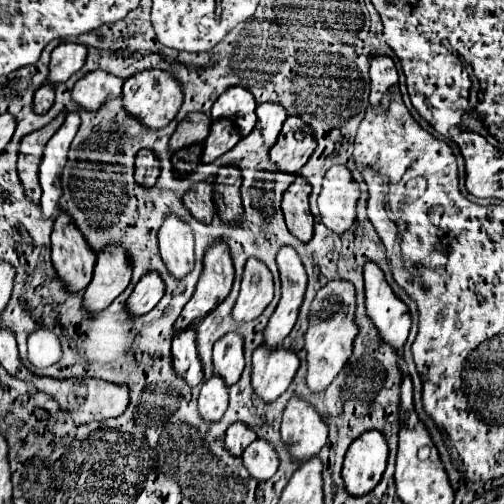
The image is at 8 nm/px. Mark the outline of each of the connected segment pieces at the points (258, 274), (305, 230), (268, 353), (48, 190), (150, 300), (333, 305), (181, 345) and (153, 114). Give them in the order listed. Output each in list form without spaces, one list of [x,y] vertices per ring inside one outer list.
[[[250,257],[244,267],[240,295],[236,299],[232,317],[234,321],[252,321],[256,319],[272,301],[274,283],[270,269],[256,257]]]
[[[296,177],[292,185],[286,189],[284,199],[282,199],[286,225],[290,233],[304,243],[312,239],[312,229],[314,229],[314,217],[308,207],[310,191],[312,191],[312,185],[304,177]]]
[[[260,345],[252,355],[252,387],[254,387],[256,395],[262,397],[264,401],[278,399],[292,383],[298,367],[300,367],[300,359],[298,359],[296,351],[286,349],[286,347],[270,349],[268,345]]]
[[[70,113],[66,117],[64,125],[54,133],[54,137],[48,141],[48,145],[44,149],[44,157],[42,157],[40,171],[38,171],[38,179],[40,179],[40,187],[42,187],[40,207],[44,211],[44,217],[56,215],[58,201],[62,195],[60,175],[66,165],[66,155],[68,155],[74,135],[78,133],[78,127],[80,127],[80,115]]]
[[[150,271],[136,283],[128,301],[128,309],[132,315],[144,315],[158,305],[162,295],[164,295],[164,281],[160,279],[158,273]]]
[[[334,279],[326,283],[314,297],[310,307],[310,327],[306,331],[306,351],[308,351],[308,387],[322,393],[332,379],[342,371],[352,353],[354,337],[358,335],[356,325],[356,291],[350,281]]]
[[[190,325],[188,329],[178,331],[172,341],[174,369],[192,387],[200,385],[204,379],[202,361],[198,357],[198,349],[196,349],[196,329],[198,329],[196,325]]]
[[[144,69],[142,73],[136,73],[124,81],[124,91],[122,91],[124,107],[140,123],[144,123],[152,129],[160,129],[160,127],[168,125],[176,117],[176,113],[182,105],[182,99],[184,99],[182,85],[178,85],[178,81],[176,81],[176,77],[172,77],[172,73],[166,73],[162,69]]]

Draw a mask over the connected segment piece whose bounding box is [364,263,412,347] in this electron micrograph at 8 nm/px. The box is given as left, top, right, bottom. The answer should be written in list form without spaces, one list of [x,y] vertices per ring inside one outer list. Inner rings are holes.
[[[374,263],[364,265],[366,283],[366,311],[368,317],[380,331],[382,341],[392,343],[392,347],[402,347],[408,339],[412,325],[408,307],[394,295],[382,269]]]

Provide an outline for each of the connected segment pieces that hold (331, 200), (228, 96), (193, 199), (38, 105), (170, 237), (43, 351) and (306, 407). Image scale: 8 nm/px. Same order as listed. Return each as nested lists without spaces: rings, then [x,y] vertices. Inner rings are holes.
[[[344,165],[328,169],[322,191],[318,197],[318,209],[322,223],[334,231],[344,233],[356,219],[356,203],[360,199],[358,183]]]
[[[234,85],[234,87],[226,89],[218,97],[218,101],[212,105],[212,119],[222,119],[222,117],[232,119],[238,125],[240,135],[246,137],[256,125],[254,109],[256,109],[254,95],[248,89]]]
[[[206,179],[200,181],[198,185],[194,185],[192,189],[188,189],[188,193],[184,195],[184,205],[186,209],[198,217],[198,221],[208,223],[212,221],[216,207],[214,207],[214,199],[212,199],[212,181],[214,179]]]
[[[44,83],[36,95],[34,95],[34,111],[36,113],[46,113],[54,103],[54,87],[50,83]]]
[[[172,213],[166,215],[158,231],[160,255],[172,277],[182,279],[194,267],[194,233],[192,229]]]
[[[36,329],[28,337],[28,357],[36,367],[50,367],[58,363],[62,357],[58,335],[48,329]]]
[[[292,397],[284,409],[280,433],[292,457],[306,461],[318,455],[318,451],[326,445],[328,425],[320,417],[316,407],[312,407],[304,399]]]

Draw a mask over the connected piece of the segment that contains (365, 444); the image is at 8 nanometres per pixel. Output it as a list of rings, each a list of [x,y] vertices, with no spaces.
[[[376,429],[362,433],[362,437],[358,437],[350,445],[344,457],[342,479],[346,483],[348,493],[360,497],[372,491],[382,479],[386,461],[388,461],[388,445],[382,433],[378,433]]]

